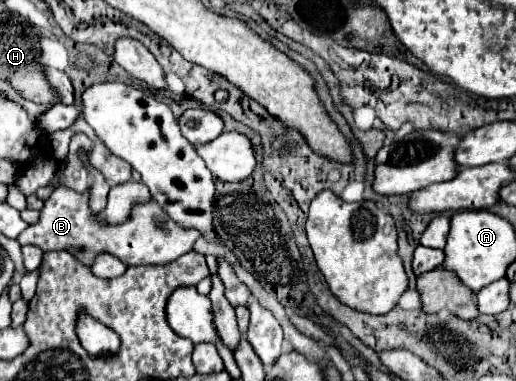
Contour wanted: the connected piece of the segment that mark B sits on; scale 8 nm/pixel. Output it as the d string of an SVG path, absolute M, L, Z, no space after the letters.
M58 186L50 198L44 202L44 208L40 210L40 218L36 224L28 226L20 236L18 242L34 244L48 250L58 252L70 252L78 262L84 266L92 266L92 260L98 254L112 254L118 260L122 260L126 266L138 266L138 264L166 264L176 260L178 256L192 250L194 242L200 238L200 230L184 228L178 222L172 222L164 210L160 210L160 204L156 200L140 202L132 206L132 212L126 222L122 224L102 224L98 220L98 214L90 212L88 206L88 190L86 192L74 192L66 186Z

